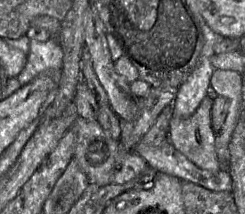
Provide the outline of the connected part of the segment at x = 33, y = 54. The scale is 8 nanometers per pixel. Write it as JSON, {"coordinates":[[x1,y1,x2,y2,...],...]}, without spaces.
{"coordinates":[[51,37,45,42,31,40,27,53,27,63,18,74,21,86,29,83,42,73,60,72,63,50,58,38]]}

